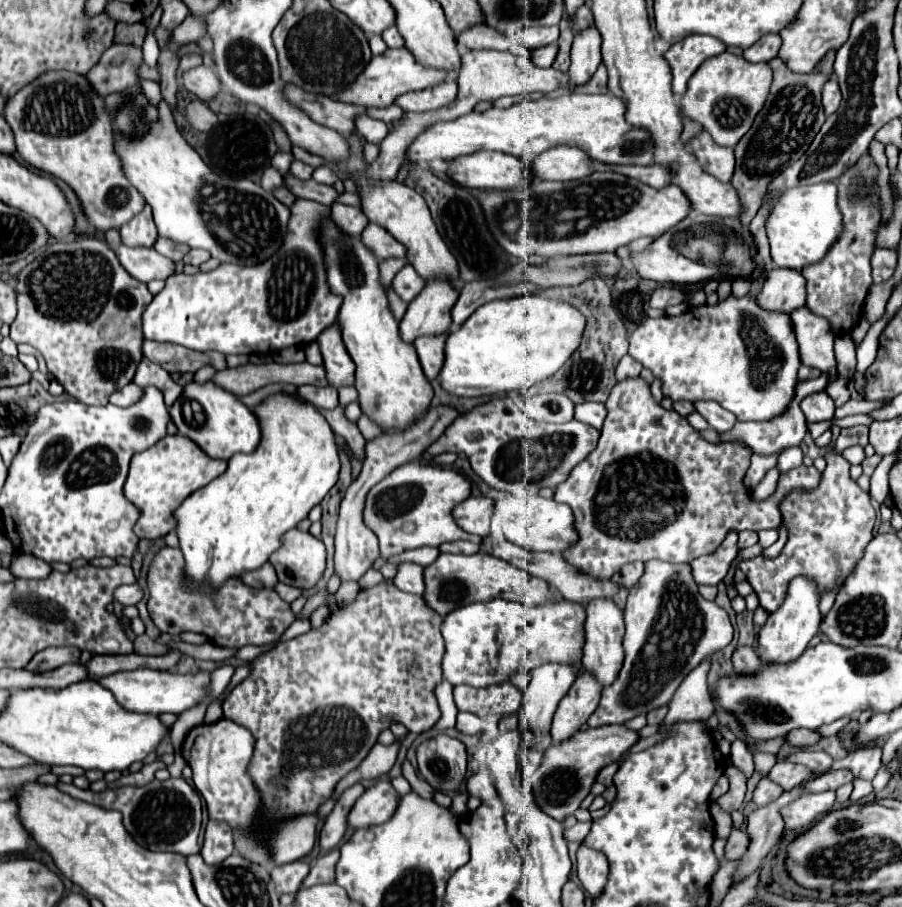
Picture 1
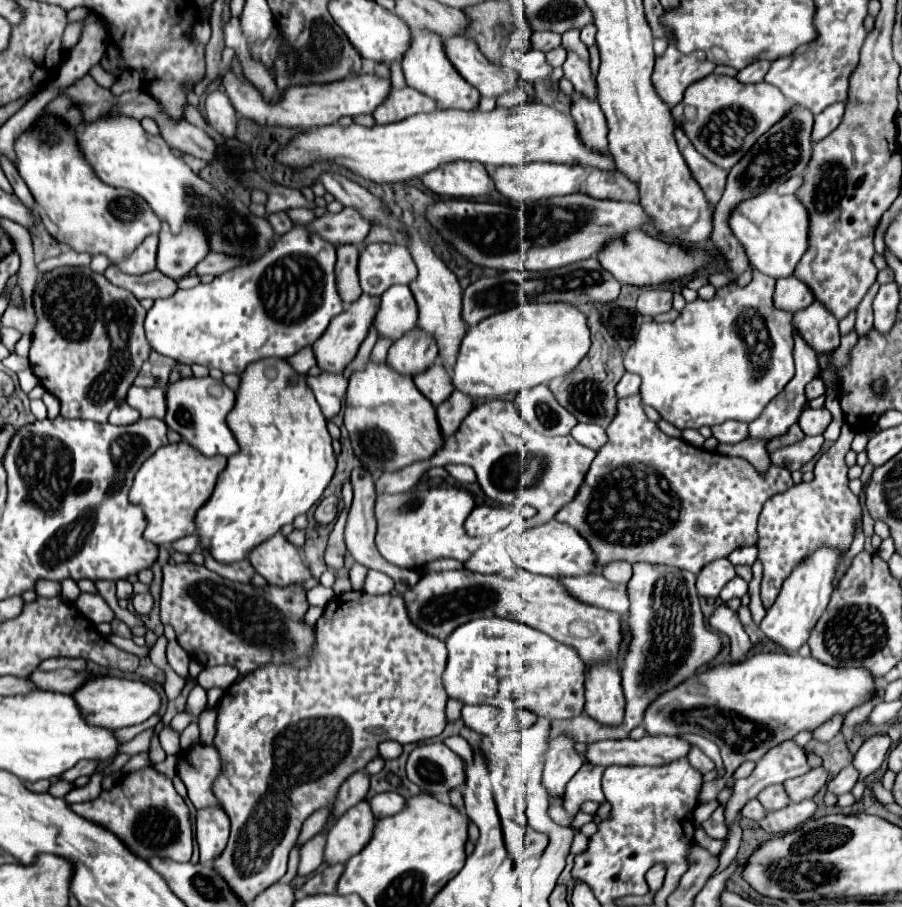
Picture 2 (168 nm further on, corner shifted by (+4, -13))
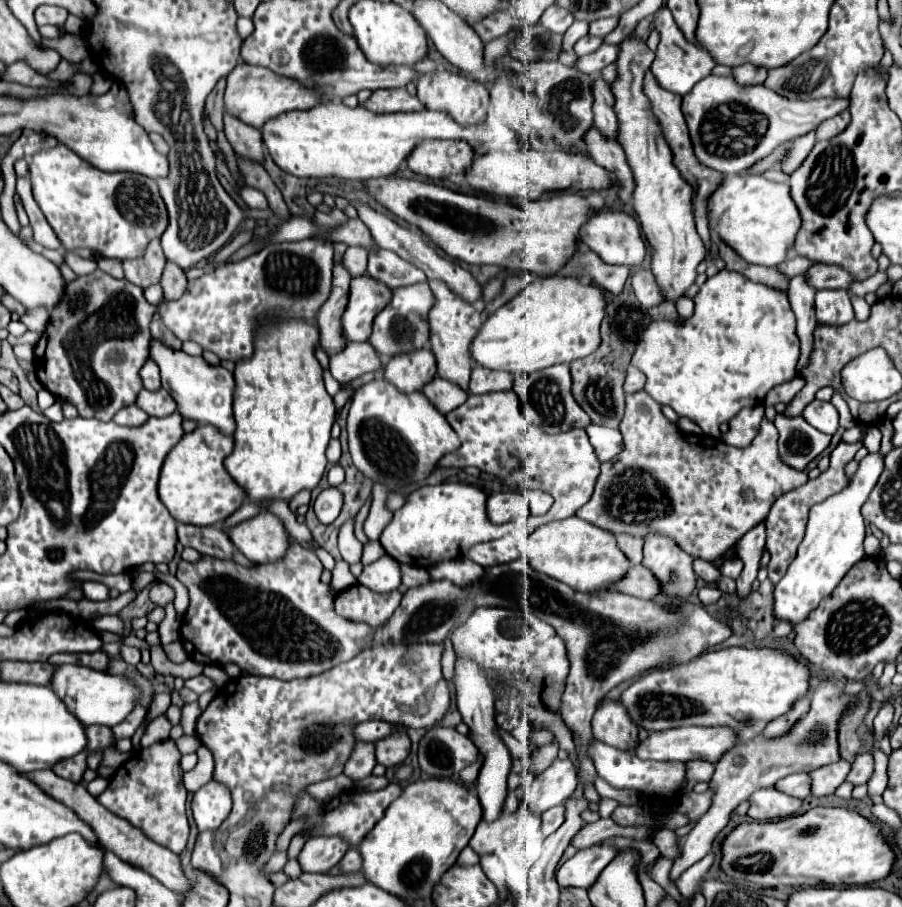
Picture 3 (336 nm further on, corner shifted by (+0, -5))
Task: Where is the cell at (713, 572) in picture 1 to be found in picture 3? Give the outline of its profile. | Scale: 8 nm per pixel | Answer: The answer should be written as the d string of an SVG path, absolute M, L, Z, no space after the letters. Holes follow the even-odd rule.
M732 556L732 558L726 558L722 564L720 564L720 574L722 576L728 576L728 578L738 578L740 576L740 570L742 570L742 562L738 560L738 556Z

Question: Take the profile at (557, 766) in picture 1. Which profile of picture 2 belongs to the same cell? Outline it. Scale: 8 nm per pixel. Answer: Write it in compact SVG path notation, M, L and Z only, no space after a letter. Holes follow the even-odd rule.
M644 736L640 740L600 740L588 746L586 760L598 766L664 766L688 756L692 744L678 736Z

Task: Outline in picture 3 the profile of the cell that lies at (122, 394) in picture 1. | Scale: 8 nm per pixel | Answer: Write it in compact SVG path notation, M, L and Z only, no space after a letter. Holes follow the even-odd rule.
M130 404L130 406L124 406L122 410L116 412L114 416L114 422L122 424L122 426L140 426L148 420L148 414L142 412L136 404Z

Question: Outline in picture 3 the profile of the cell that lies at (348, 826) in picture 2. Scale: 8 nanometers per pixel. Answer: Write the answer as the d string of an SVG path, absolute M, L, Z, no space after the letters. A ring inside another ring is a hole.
M314 836L310 838L300 852L300 866L304 872L326 874L342 856L350 850L350 844L342 836Z

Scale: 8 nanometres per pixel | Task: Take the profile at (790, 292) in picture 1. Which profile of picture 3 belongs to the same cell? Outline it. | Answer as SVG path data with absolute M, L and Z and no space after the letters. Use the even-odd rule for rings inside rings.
M814 264L804 274L806 284L810 284L814 290L836 290L836 288L848 288L852 284L850 274L838 266L828 264Z

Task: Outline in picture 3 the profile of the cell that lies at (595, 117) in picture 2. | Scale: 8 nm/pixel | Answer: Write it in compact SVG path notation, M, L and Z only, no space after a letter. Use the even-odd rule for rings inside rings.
M596 126L586 130L584 142L588 146L586 152L592 156L592 160L596 160L598 166L612 172L612 176L618 180L618 184L620 184L618 196L624 202L630 202L630 192L634 188L634 178L632 178L630 166L626 164L626 156L624 156L622 146L614 138L606 138Z

